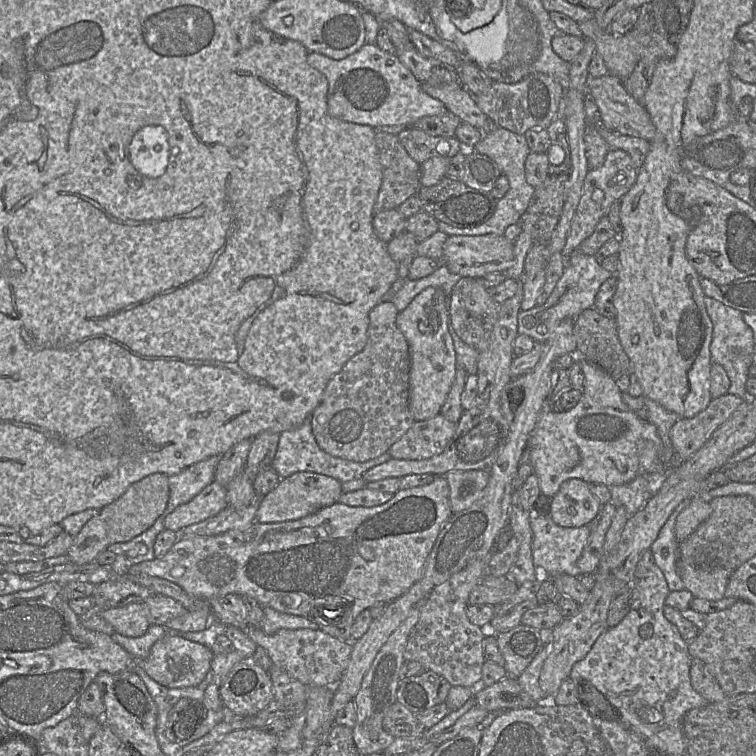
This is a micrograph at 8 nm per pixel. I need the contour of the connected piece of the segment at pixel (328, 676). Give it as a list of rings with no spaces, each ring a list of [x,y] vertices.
[[[247,627],[245,632],[257,646],[267,652],[274,665],[308,686],[335,686],[346,670],[352,652],[350,644],[341,642],[320,629],[281,629],[268,635],[261,628]]]

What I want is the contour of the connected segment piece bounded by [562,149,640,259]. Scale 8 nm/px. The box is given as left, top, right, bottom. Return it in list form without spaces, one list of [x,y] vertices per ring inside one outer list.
[[[611,149],[602,166],[589,170],[585,176],[581,198],[572,219],[566,244],[562,250],[563,257],[568,259],[594,231],[599,220],[608,214],[610,206],[621,199],[635,184],[638,169],[631,156],[621,149]]]

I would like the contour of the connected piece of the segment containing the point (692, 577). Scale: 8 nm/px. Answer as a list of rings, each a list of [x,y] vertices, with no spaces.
[[[679,560],[678,571],[685,589],[695,598],[720,600],[733,571],[724,568],[701,569],[683,564]]]

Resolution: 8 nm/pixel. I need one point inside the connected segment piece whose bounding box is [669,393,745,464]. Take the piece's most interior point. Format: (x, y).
(688, 435)

